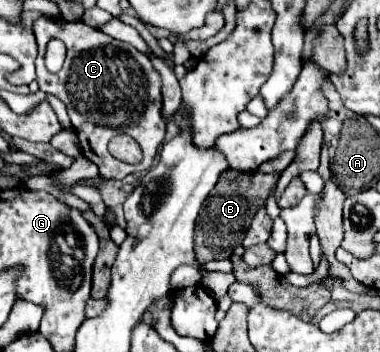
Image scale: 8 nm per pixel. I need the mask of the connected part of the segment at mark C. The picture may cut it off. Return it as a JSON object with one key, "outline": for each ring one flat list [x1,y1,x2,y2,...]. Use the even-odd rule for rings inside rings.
{"outline":[[41,17,35,21,33,31,38,46,39,89,43,93,59,97,65,103,83,155,93,161,99,167,101,177,107,179,123,179,129,173,147,171,153,165,157,147,165,137,165,119,161,113,161,77,155,71,151,59,137,51,133,45,117,41,101,29,95,29,83,21,57,25],[52,38,61,39,67,45,67,59,59,73,49,73,44,63,46,46],[119,133,127,133,135,141,139,141,143,149,143,161,139,165,123,163,107,151,107,143]]}

